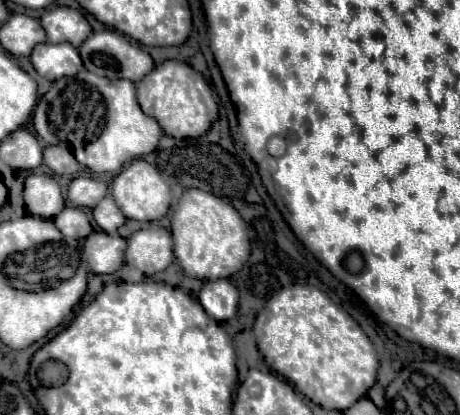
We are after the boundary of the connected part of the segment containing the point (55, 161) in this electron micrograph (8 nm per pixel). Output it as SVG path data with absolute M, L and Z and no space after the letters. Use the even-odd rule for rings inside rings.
M45 147L43 163L57 175L73 175L79 171L79 163L75 161L73 153L65 147Z

